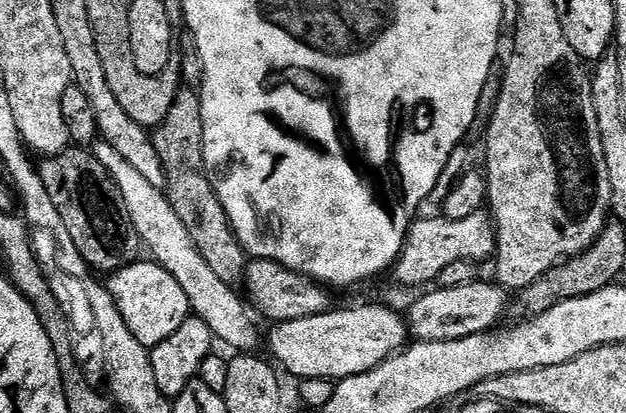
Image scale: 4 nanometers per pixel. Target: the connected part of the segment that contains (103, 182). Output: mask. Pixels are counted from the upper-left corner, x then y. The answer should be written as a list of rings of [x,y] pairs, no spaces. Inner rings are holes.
[[[69,146],[57,156],[41,159],[38,169],[51,201],[62,214],[62,219],[74,238],[78,254],[90,269],[97,273],[111,274],[141,259],[141,239],[124,207],[122,194],[106,167],[102,166],[91,151]]]

